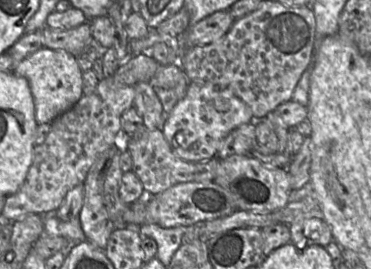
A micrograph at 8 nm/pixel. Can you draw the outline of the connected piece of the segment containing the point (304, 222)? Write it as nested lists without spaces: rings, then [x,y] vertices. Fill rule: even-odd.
[[[320,216],[297,218],[288,226],[291,242],[299,249],[305,248],[306,245],[326,247],[333,240],[330,226]]]

